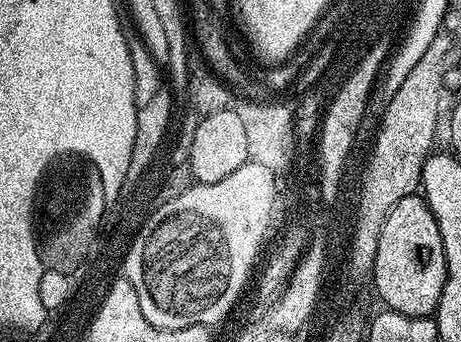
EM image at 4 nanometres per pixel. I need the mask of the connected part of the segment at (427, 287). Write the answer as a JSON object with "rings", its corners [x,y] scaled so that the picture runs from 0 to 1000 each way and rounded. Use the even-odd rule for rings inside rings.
{"rings":[[[920,570],[866,579],[831,649],[822,719],[813,731],[809,833],[813,865],[846,912],[885,924],[937,927],[965,833],[965,734],[944,626],[935,626]]]}

